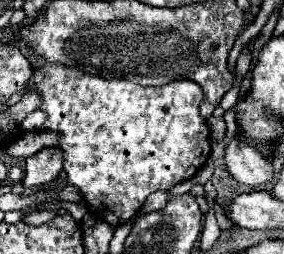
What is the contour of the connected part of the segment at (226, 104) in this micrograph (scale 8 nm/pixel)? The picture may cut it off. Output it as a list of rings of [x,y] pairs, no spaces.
[[[241,81],[237,85],[233,86],[233,88],[225,93],[224,97],[222,97],[220,105],[225,111],[231,109],[237,103],[240,83]]]

